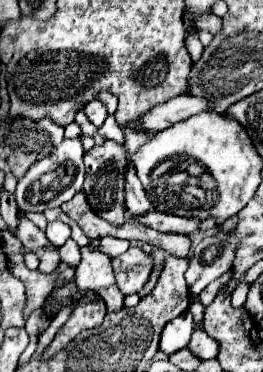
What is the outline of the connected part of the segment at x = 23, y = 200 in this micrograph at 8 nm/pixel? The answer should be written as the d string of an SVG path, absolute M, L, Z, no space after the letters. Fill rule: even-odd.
M76 136L76 138L64 138L60 146L52 148L50 156L38 160L38 164L34 164L34 168L30 168L30 174L26 174L26 178L22 178L16 186L16 202L18 202L18 208L24 210L24 212L42 212L46 208L58 208L60 204L68 202L76 192L82 190L82 182L84 182L84 176L86 176L86 170L84 170L84 162L82 162L82 156L84 156L84 146L82 146L82 138ZM48 172L58 172L58 182L54 184L54 188L48 188L42 192L40 200L34 200L30 198L30 190L32 190L32 184L36 180L40 180L40 176L48 174Z

